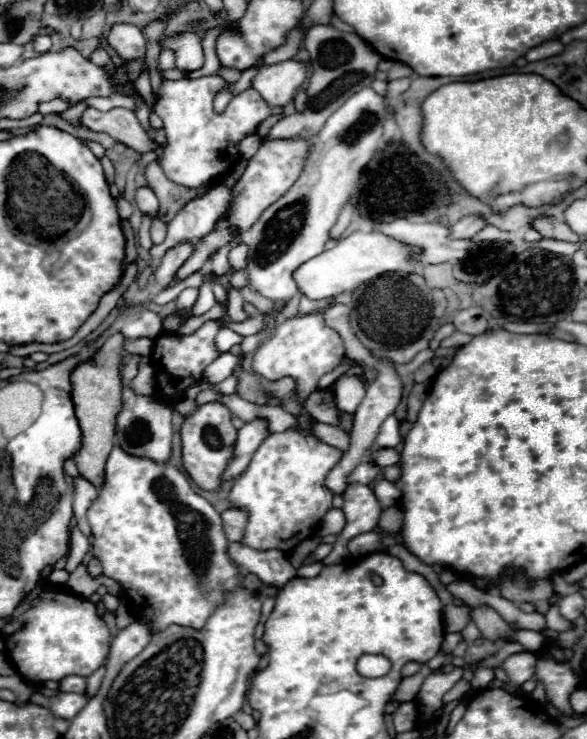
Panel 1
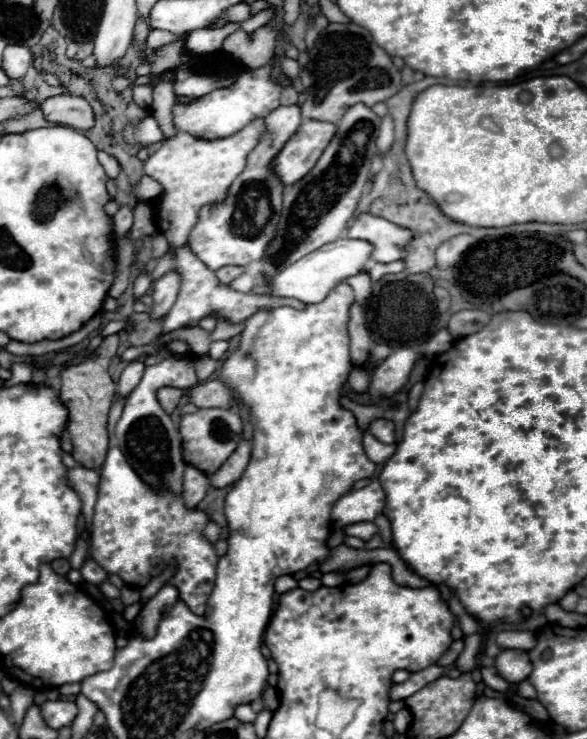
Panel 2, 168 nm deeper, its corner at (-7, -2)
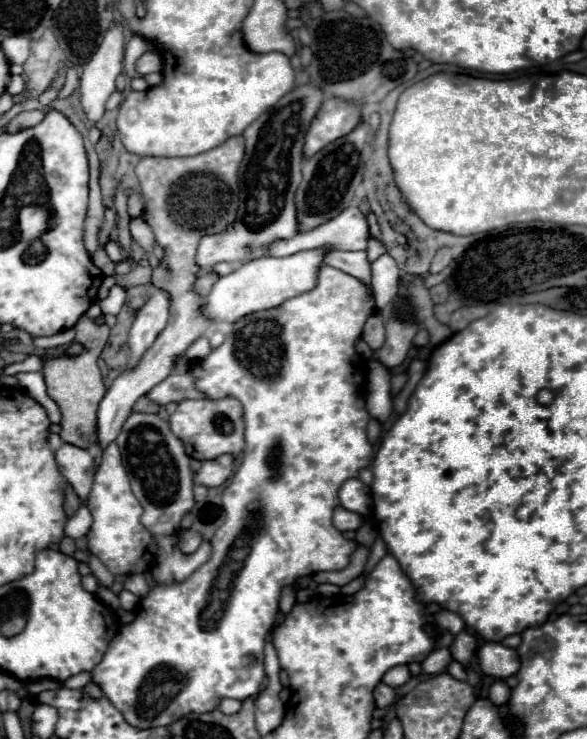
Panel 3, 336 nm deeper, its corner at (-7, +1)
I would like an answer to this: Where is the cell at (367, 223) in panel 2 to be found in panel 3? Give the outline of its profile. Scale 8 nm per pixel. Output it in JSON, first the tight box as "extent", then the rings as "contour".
{"extent":[269,205,371,257],"contour":[[[351,205],[345,211],[341,211],[331,221],[319,225],[313,231],[297,233],[291,239],[275,241],[269,247],[269,255],[273,257],[285,257],[307,249],[317,247],[331,247],[331,249],[343,249],[343,251],[365,251],[367,249],[367,237],[371,237],[367,217],[359,213],[359,207]]]}

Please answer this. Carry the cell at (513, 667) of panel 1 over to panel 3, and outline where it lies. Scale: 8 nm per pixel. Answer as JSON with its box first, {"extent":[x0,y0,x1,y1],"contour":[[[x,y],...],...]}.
{"extent":[479,643,519,679],"contour":[[[485,643],[479,649],[479,663],[485,675],[505,679],[519,671],[519,653],[501,643]]]}

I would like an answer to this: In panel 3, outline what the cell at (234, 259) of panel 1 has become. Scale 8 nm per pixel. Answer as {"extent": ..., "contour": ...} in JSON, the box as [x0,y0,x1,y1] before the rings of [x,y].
{"extent":[195,273,219,297],"contour":[[[207,273],[207,275],[199,277],[199,279],[197,279],[197,283],[195,283],[197,293],[199,293],[201,297],[207,297],[207,293],[211,291],[211,285],[215,285],[215,281],[217,281],[217,279],[219,279],[219,275],[217,275],[217,273]]]}

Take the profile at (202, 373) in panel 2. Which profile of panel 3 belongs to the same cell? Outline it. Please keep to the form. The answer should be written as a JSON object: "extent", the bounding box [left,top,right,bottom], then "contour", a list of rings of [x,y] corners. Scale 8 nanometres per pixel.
{"extent":[187,337,211,361],"contour":[[[201,337],[201,339],[197,339],[189,349],[187,349],[187,357],[191,359],[191,361],[201,361],[203,357],[207,357],[207,353],[211,353],[211,345],[209,345],[209,341],[205,339],[205,337]]]}

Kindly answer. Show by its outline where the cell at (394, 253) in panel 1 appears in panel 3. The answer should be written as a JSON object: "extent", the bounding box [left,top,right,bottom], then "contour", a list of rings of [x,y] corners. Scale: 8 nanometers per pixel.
{"extent":[203,249,329,323],"contour":[[[311,249],[303,253],[295,253],[291,257],[261,257],[249,263],[239,265],[231,275],[221,277],[211,293],[205,297],[203,313],[219,323],[233,323],[249,313],[265,311],[279,307],[285,299],[297,297],[299,293],[307,293],[315,289],[319,279],[319,269],[325,265],[323,257],[329,249]]]}

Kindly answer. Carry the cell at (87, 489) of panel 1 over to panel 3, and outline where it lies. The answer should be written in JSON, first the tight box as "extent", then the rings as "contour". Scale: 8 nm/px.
{"extent":[55,443,95,503],"contour":[[[63,443],[55,451],[55,461],[57,461],[61,475],[67,479],[67,483],[73,487],[73,491],[85,503],[89,497],[91,485],[93,485],[93,475],[95,475],[95,463],[93,463],[93,457],[89,455],[89,451]]]}

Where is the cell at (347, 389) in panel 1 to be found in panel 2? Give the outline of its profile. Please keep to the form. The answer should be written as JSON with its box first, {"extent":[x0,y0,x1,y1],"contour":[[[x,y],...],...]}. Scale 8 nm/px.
{"extent":[349,368,369,392],"contour":[[[353,368],[351,376],[349,376],[349,386],[355,392],[365,392],[369,388],[369,370],[367,368]]]}

